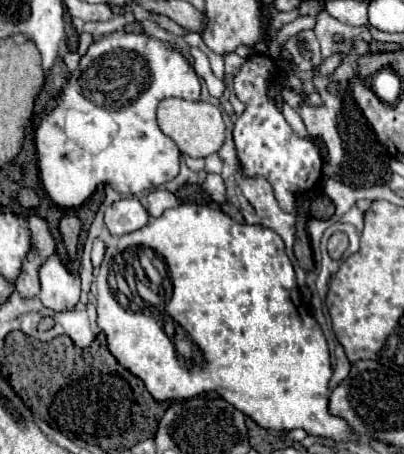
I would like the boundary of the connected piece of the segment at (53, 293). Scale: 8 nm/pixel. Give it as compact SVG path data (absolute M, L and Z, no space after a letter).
M57 252L47 256L45 262L39 266L39 280L41 280L41 302L47 308L55 312L65 312L79 302L81 292L79 274L69 272Z

